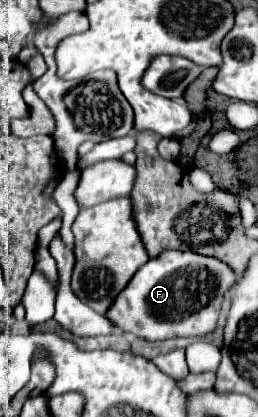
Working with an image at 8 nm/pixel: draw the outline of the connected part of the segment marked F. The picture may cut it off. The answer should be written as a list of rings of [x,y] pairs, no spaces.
[[[164,251],[136,271],[128,287],[114,299],[112,309],[106,311],[106,317],[120,331],[134,333],[146,341],[204,337],[214,331],[218,305],[234,281],[234,271],[214,257],[204,257],[192,251]]]

